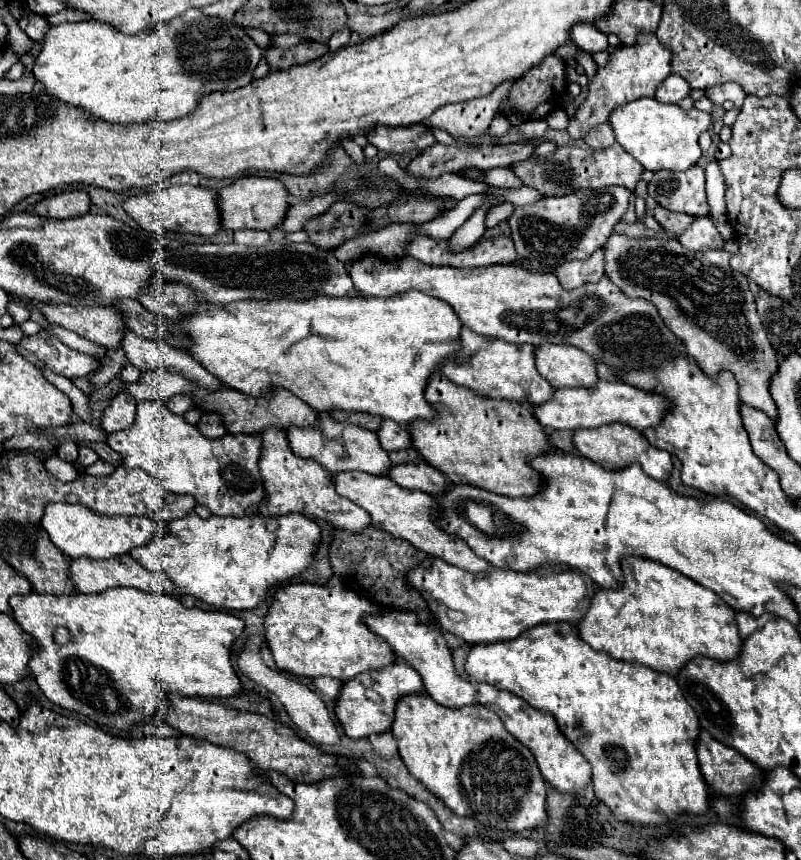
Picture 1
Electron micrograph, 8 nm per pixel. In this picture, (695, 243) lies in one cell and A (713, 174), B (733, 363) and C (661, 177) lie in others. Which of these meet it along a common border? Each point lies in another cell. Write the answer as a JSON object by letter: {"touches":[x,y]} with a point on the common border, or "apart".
{"A":{"touches":[712,220]},"B":{"touches":[695,249]},"C":{"touches":[701,215]}}

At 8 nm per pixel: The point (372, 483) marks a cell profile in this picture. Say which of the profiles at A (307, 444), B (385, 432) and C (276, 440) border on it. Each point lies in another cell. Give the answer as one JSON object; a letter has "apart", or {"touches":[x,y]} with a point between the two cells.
{"A":{"touches":[360,471]},"B":"apart","C":{"touches":[349,499]}}

